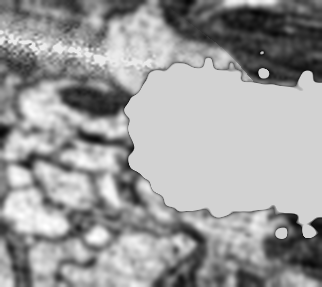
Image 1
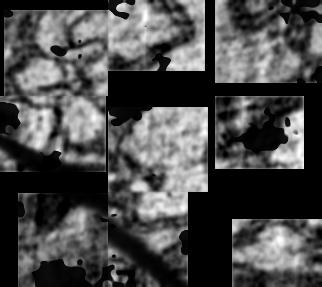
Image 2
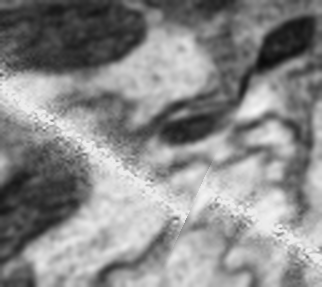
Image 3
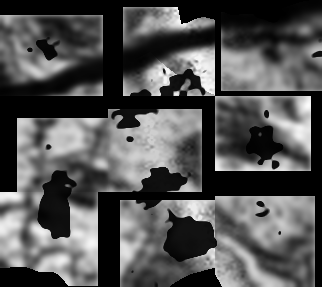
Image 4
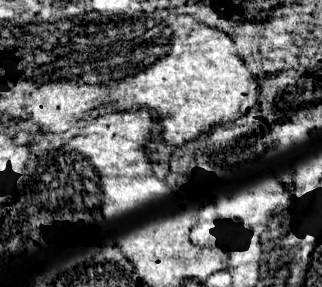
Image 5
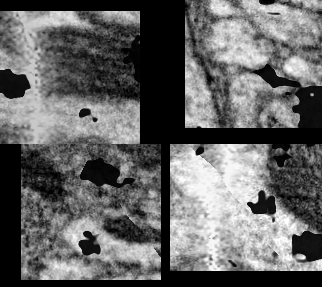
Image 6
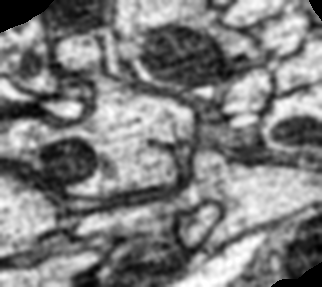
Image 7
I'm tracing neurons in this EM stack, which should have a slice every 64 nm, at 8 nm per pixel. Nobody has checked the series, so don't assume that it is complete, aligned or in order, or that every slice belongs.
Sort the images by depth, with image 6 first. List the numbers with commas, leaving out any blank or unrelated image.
6, 1, 3, 5, 2, 4, 7

